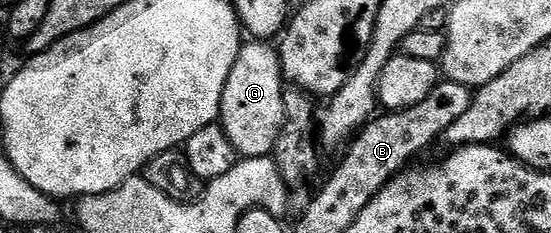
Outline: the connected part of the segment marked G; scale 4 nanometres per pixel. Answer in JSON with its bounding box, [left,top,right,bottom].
[221,41,287,159]

